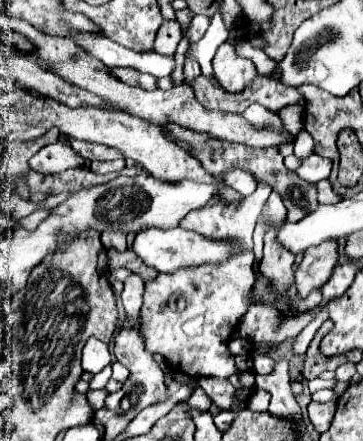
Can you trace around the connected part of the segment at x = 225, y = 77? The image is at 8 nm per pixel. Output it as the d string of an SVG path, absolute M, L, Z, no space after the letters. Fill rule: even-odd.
M224 42L212 60L214 66L214 76L220 82L220 86L228 92L240 92L244 90L250 80L256 76L256 68L250 60L240 58L234 52L234 46Z

